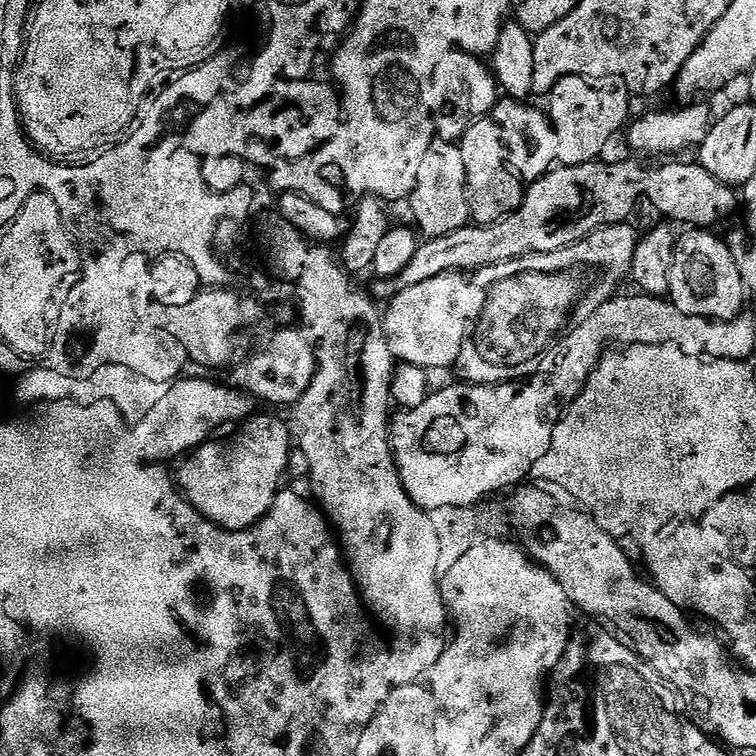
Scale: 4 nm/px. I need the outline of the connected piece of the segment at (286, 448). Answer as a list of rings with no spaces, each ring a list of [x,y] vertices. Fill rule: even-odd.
[[[253,415],[240,429],[240,434],[222,442],[209,440],[201,444],[186,459],[186,466],[178,474],[178,486],[185,499],[201,516],[228,531],[252,527],[271,508],[279,482],[285,477],[292,449],[291,427],[276,416]]]

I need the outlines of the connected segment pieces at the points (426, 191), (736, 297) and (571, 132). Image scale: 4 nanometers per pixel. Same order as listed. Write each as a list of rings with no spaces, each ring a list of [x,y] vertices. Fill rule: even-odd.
[[[433,142],[426,150],[426,158],[422,158],[422,167],[418,170],[418,182],[410,197],[411,223],[421,233],[424,231],[425,237],[448,235],[469,223],[466,174],[467,168],[455,143]]]
[[[688,230],[676,242],[674,266],[670,266],[668,296],[682,314],[704,316],[708,320],[732,320],[745,311],[746,289],[736,265],[733,249],[728,249],[712,230]]]
[[[567,76],[552,87],[547,100],[546,115],[550,121],[551,135],[556,135],[556,156],[561,165],[599,161],[604,156],[604,147],[611,142],[612,135],[620,127],[621,131],[630,120],[630,93],[624,80],[617,76]]]

